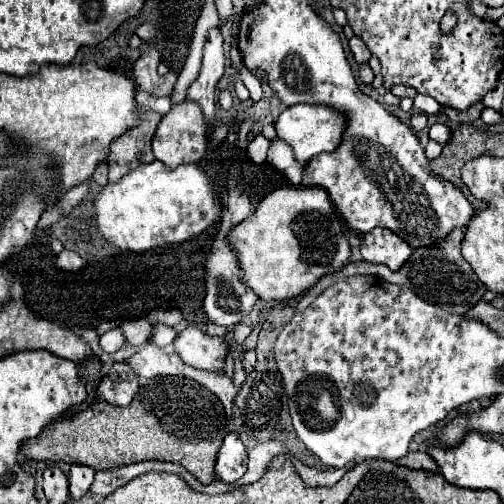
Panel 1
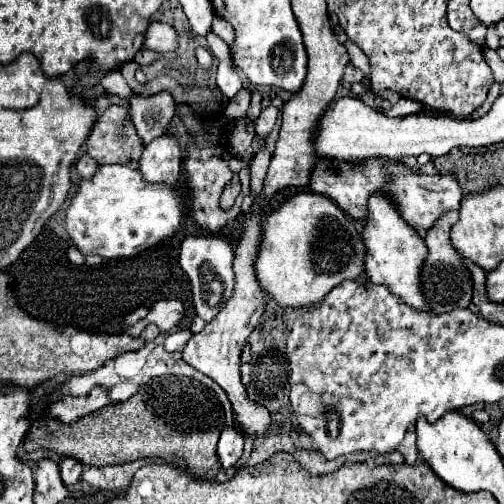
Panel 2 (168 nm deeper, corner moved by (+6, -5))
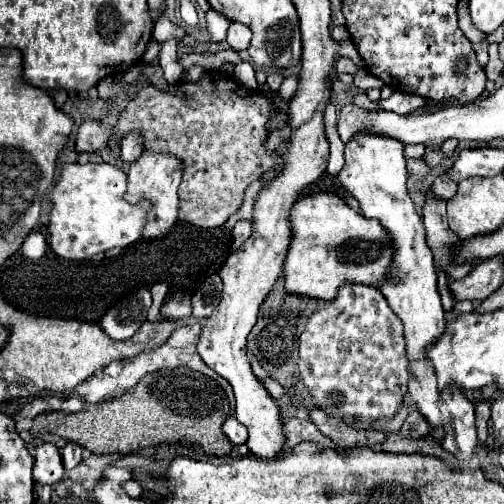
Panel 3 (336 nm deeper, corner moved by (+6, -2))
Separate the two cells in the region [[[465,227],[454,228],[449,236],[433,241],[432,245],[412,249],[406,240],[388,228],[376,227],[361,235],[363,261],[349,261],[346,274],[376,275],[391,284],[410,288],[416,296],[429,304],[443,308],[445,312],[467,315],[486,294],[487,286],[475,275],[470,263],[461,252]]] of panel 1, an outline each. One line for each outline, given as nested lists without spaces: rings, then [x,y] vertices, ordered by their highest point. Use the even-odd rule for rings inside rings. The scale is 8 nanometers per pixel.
[[[376,227],[361,237],[362,259],[367,263],[383,265],[397,271],[412,255],[413,249],[406,240],[388,228]]]
[[[465,227],[454,228],[449,236],[441,240],[433,241],[432,245],[413,249],[412,255],[402,268],[392,271],[383,265],[375,265],[366,261],[349,261],[346,267],[346,274],[376,275],[387,280],[391,284],[398,284],[410,288],[416,296],[422,298],[429,304],[435,304],[443,308],[445,312],[467,315],[482,297],[486,294],[487,286],[475,275],[470,263],[464,258],[461,252],[461,244],[465,234]]]

